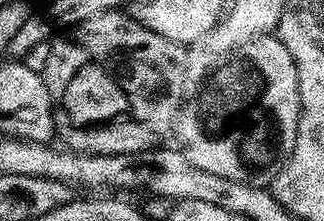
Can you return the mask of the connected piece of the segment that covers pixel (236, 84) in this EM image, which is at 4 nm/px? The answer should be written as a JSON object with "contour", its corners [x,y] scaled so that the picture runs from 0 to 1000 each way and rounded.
{"contour":[[[849,158],[747,186],[691,271],[657,299],[602,434],[608,443],[586,475],[580,462],[556,498],[556,534],[540,566],[540,615],[559,633],[552,670],[577,724],[623,774],[651,774],[651,792],[725,810],[725,828],[762,828],[802,855],[840,842],[910,665],[929,534],[923,357],[898,231],[886,231]]]}

